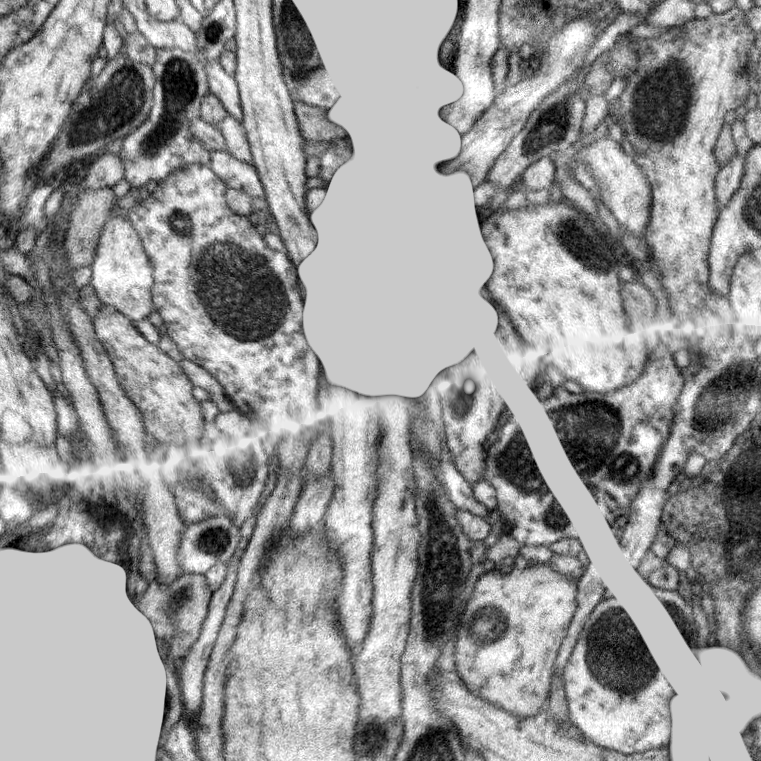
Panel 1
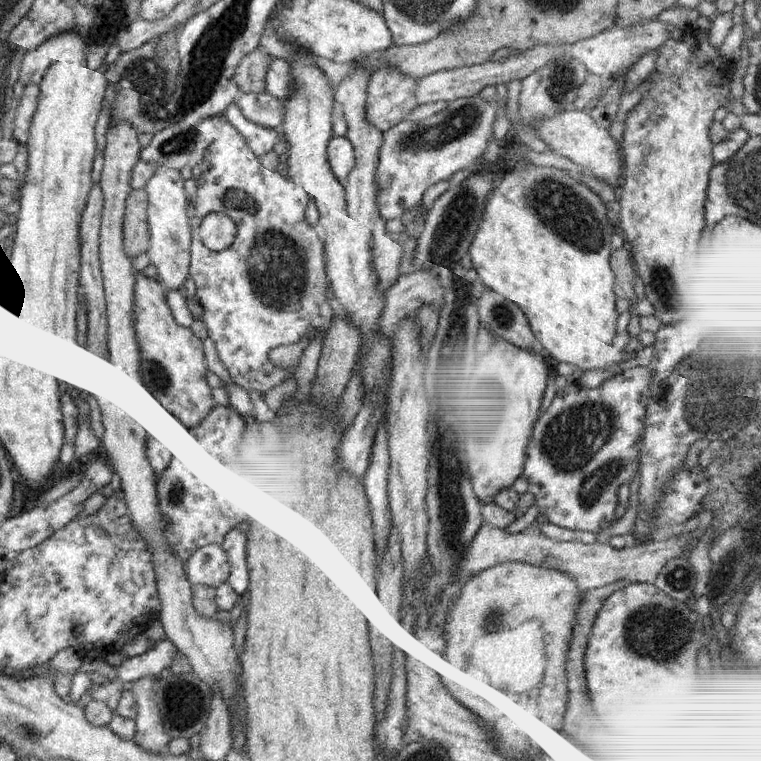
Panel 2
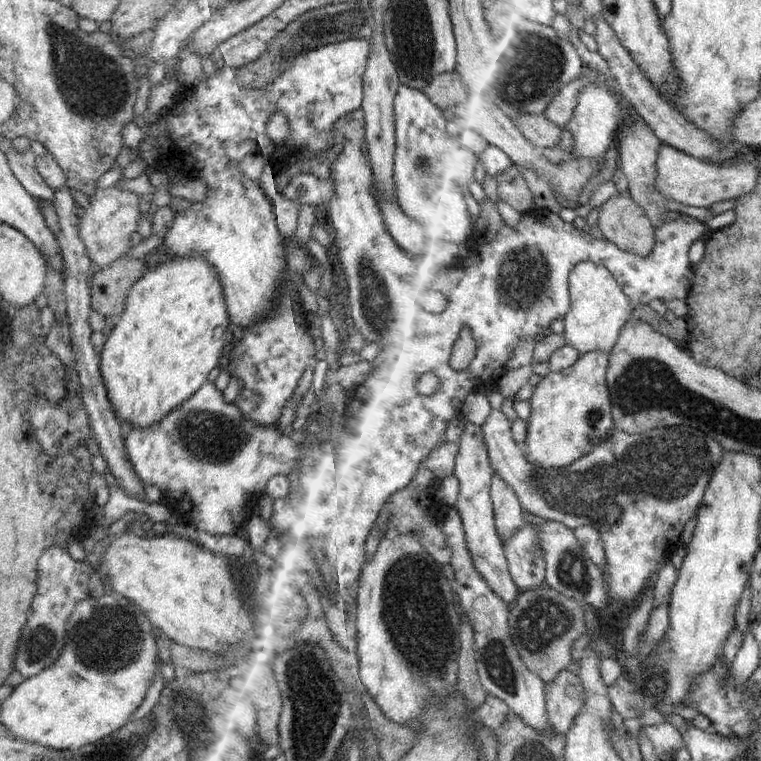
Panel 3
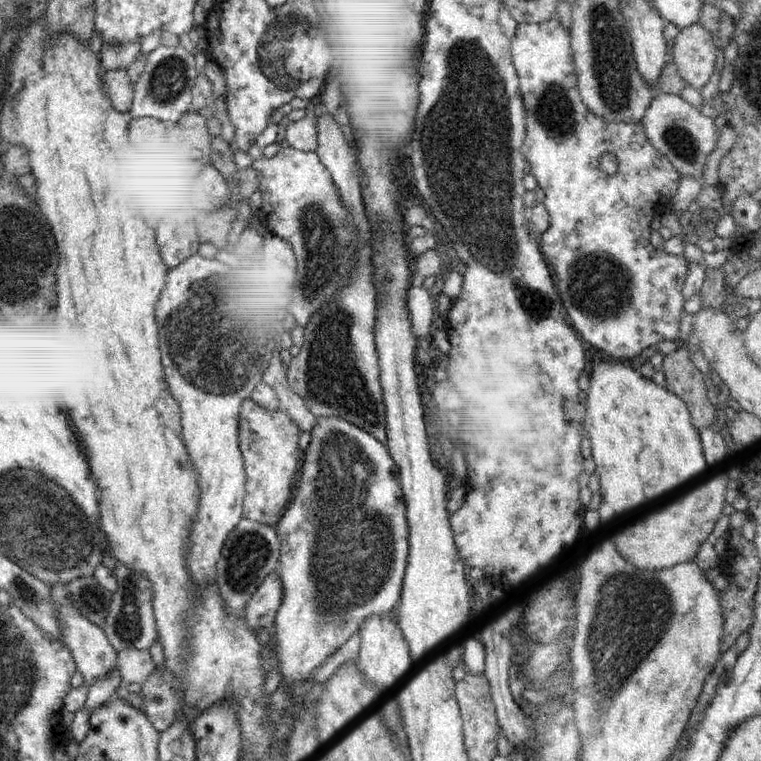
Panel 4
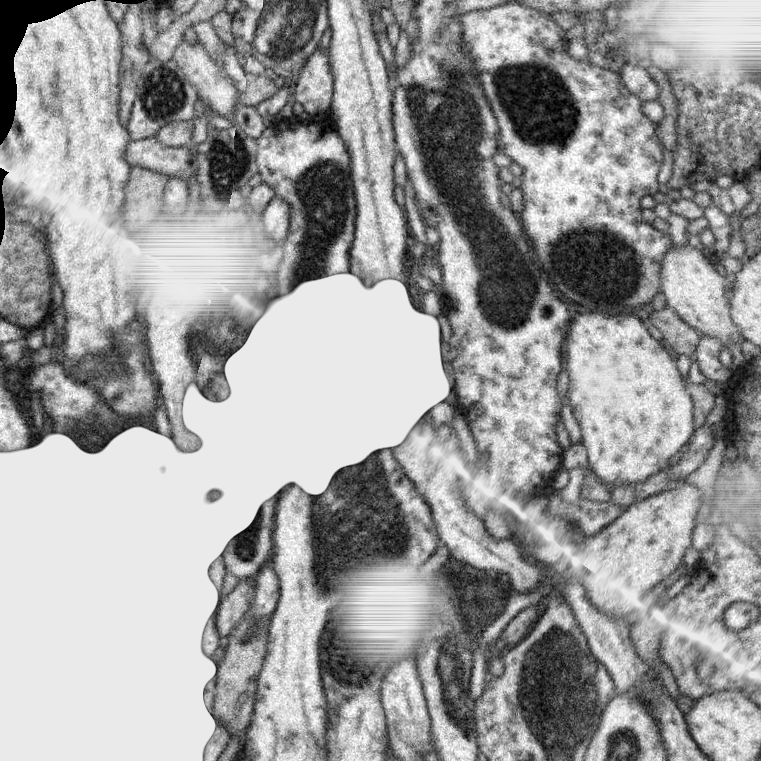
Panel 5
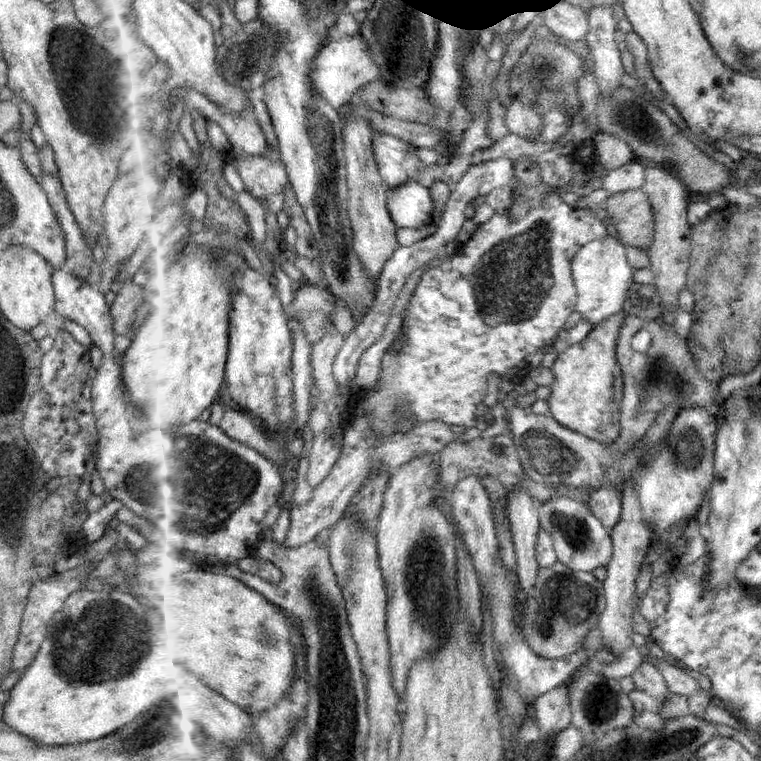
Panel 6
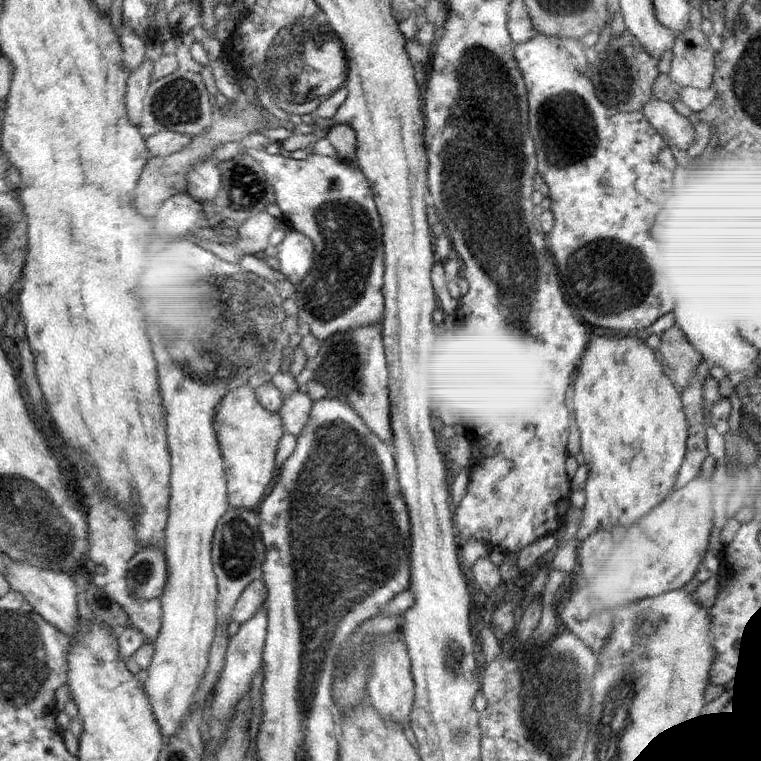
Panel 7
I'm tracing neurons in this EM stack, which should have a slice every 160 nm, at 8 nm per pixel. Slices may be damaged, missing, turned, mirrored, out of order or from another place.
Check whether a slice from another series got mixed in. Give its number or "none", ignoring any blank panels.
none

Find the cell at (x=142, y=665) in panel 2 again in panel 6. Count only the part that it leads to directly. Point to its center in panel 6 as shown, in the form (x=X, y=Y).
(x=679, y=682)

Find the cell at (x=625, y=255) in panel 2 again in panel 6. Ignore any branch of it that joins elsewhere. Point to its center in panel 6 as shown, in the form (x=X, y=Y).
(x=123, y=312)

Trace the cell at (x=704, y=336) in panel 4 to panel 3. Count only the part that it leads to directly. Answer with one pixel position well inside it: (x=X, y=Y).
(x=110, y=219)

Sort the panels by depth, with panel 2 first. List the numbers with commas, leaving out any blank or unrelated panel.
2, 1, 6, 3, 5, 7, 4

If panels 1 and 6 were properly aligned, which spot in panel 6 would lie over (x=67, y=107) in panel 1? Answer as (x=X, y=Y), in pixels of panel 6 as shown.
(x=689, y=131)

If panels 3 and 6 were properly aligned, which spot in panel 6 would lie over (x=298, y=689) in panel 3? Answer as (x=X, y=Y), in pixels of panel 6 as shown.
(x=323, y=699)

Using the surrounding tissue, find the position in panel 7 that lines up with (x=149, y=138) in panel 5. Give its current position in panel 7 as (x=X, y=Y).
(x=158, y=142)

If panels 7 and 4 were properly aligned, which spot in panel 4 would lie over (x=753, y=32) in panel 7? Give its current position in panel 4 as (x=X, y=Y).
(x=753, y=18)

